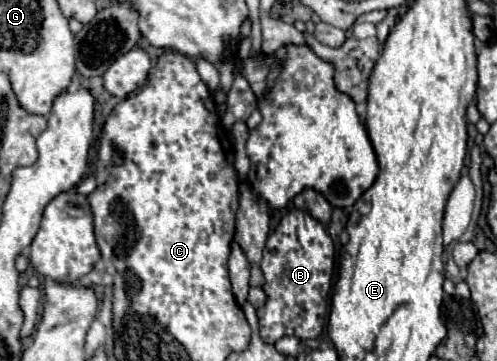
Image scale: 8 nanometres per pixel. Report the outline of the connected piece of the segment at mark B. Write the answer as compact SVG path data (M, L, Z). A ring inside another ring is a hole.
M293 207L281 217L275 231L267 237L261 261L267 303L257 309L257 317L261 339L265 343L275 343L285 335L295 335L299 339L319 337L329 307L331 279L335 269L333 253L335 247L331 237L307 211Z

